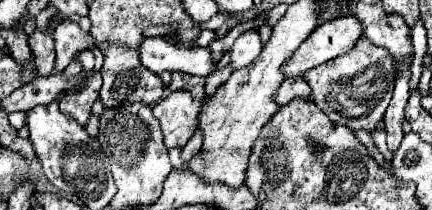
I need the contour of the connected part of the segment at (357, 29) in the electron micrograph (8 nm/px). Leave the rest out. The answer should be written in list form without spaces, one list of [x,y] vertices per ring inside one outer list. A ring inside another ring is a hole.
[[[357,16],[331,20],[315,28],[309,38],[281,66],[283,76],[303,76],[307,70],[349,52],[361,38],[363,28]]]

